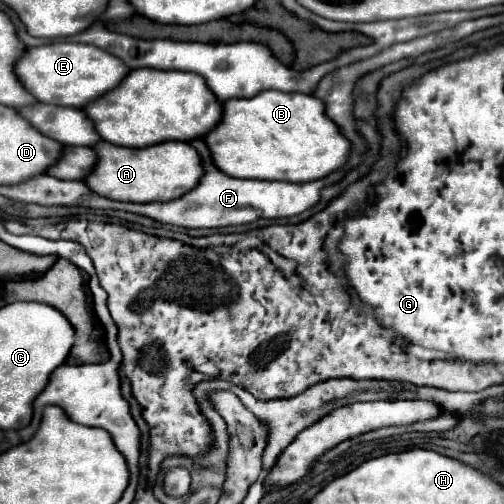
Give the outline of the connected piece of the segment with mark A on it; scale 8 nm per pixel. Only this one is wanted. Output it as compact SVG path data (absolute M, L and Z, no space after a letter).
M110 142L94 146L98 162L92 174L84 180L90 188L106 198L120 202L152 202L148 198L176 200L182 192L190 192L198 180L202 180L202 158L190 144L154 144L150 148L124 148Z

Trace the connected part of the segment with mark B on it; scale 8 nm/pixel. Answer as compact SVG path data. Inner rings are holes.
M260 92L250 100L224 102L224 118L206 138L214 164L234 178L254 180L320 180L340 170L350 154L350 140L334 120L326 116L326 106L312 94Z

